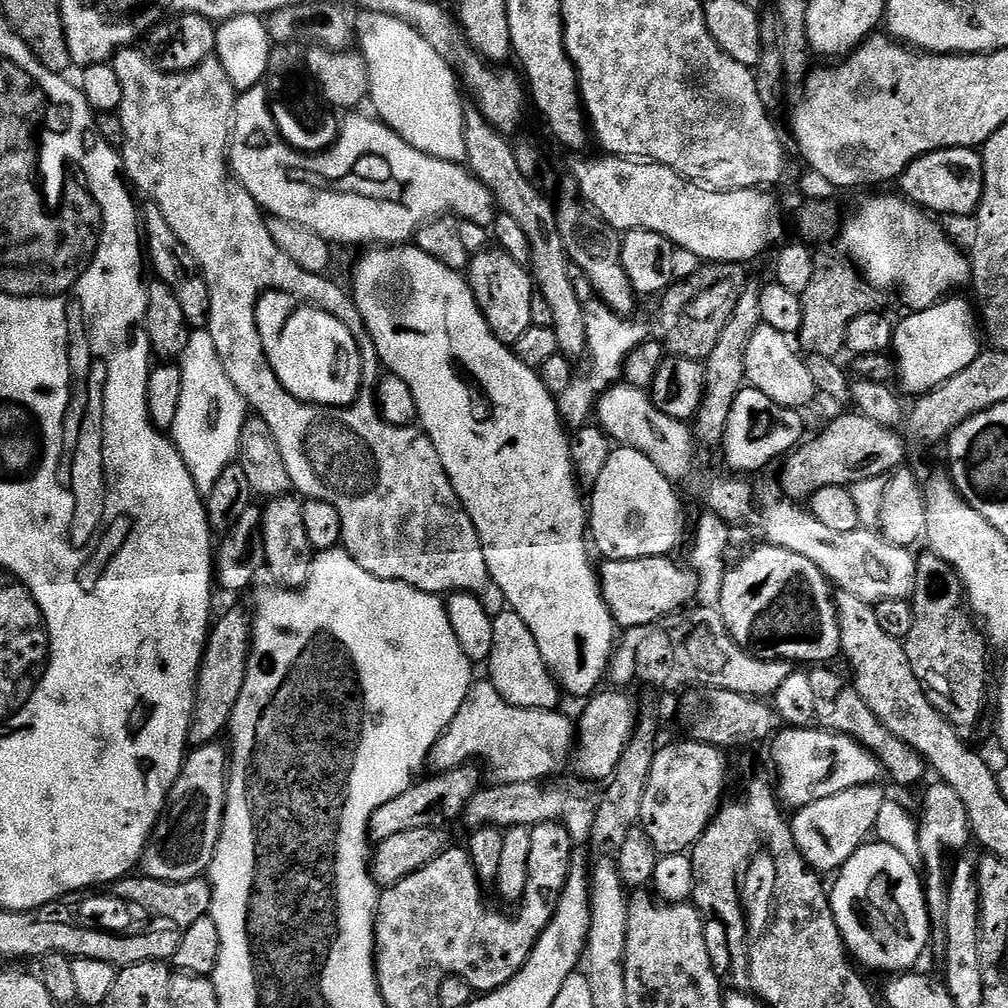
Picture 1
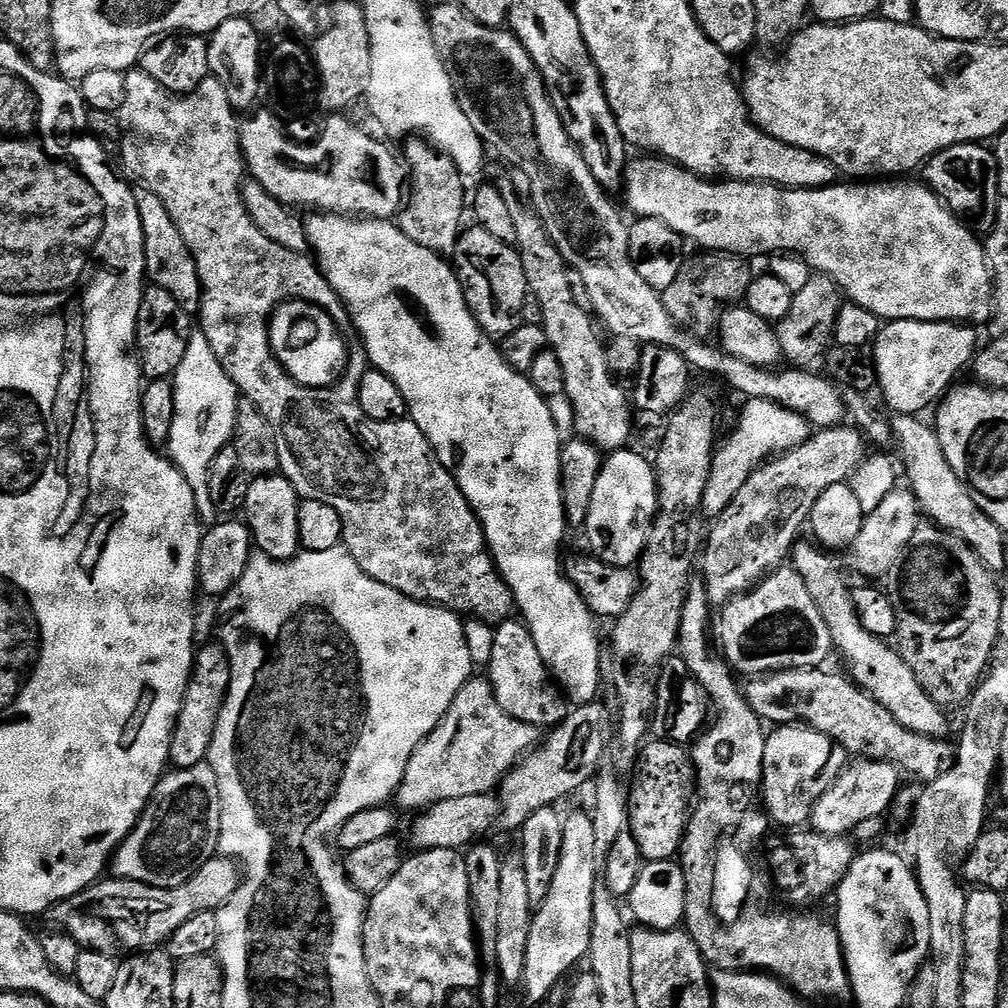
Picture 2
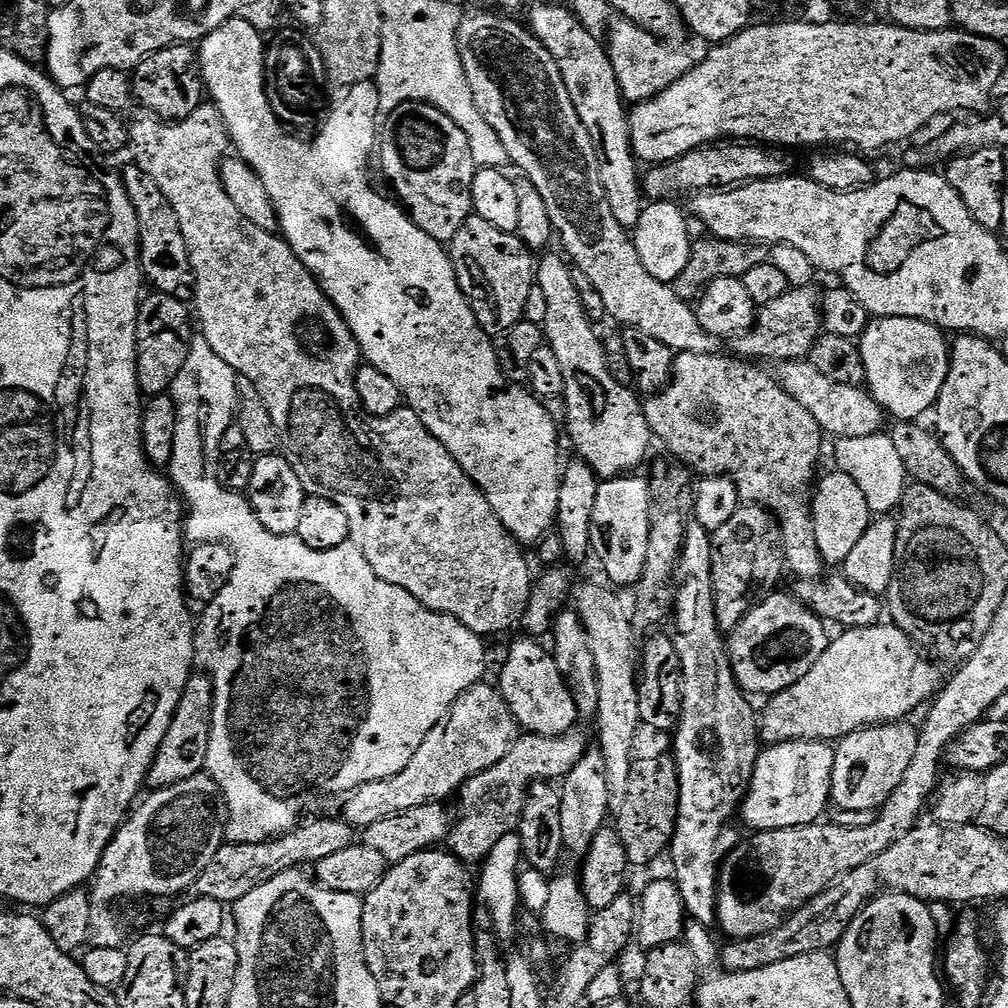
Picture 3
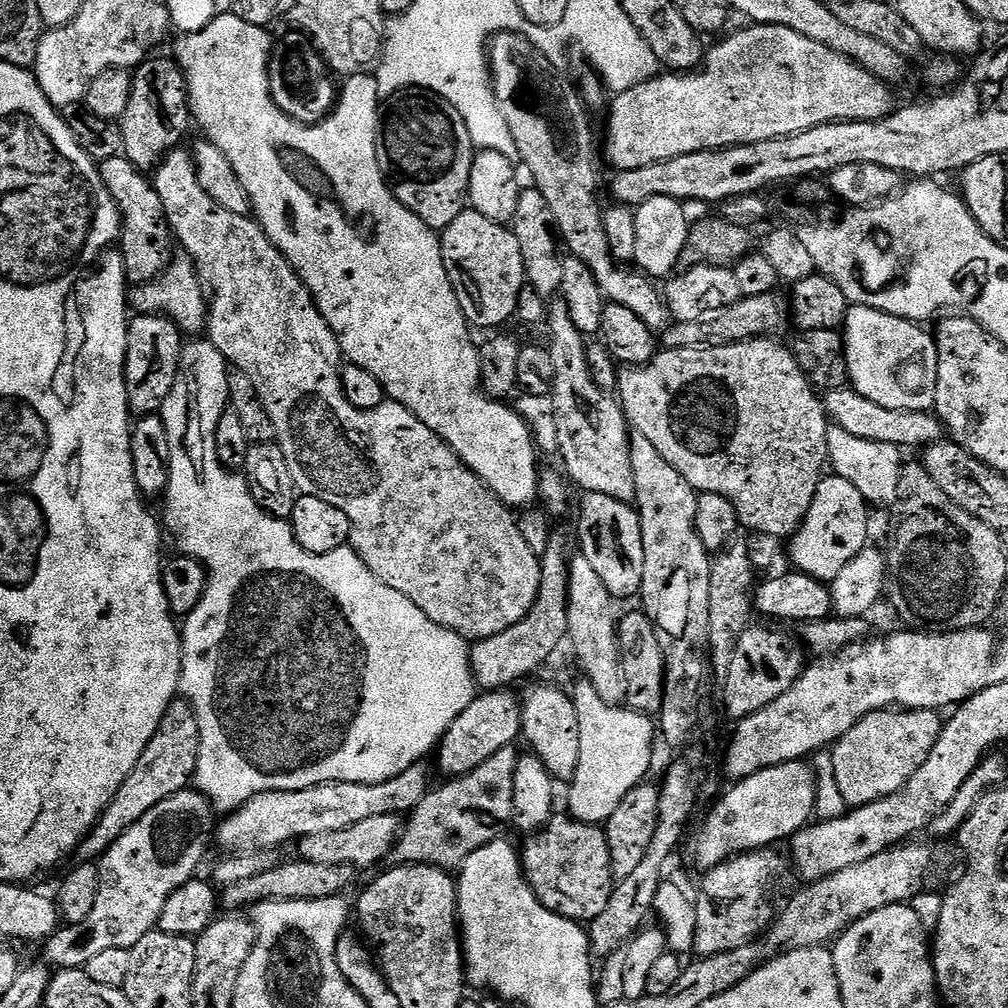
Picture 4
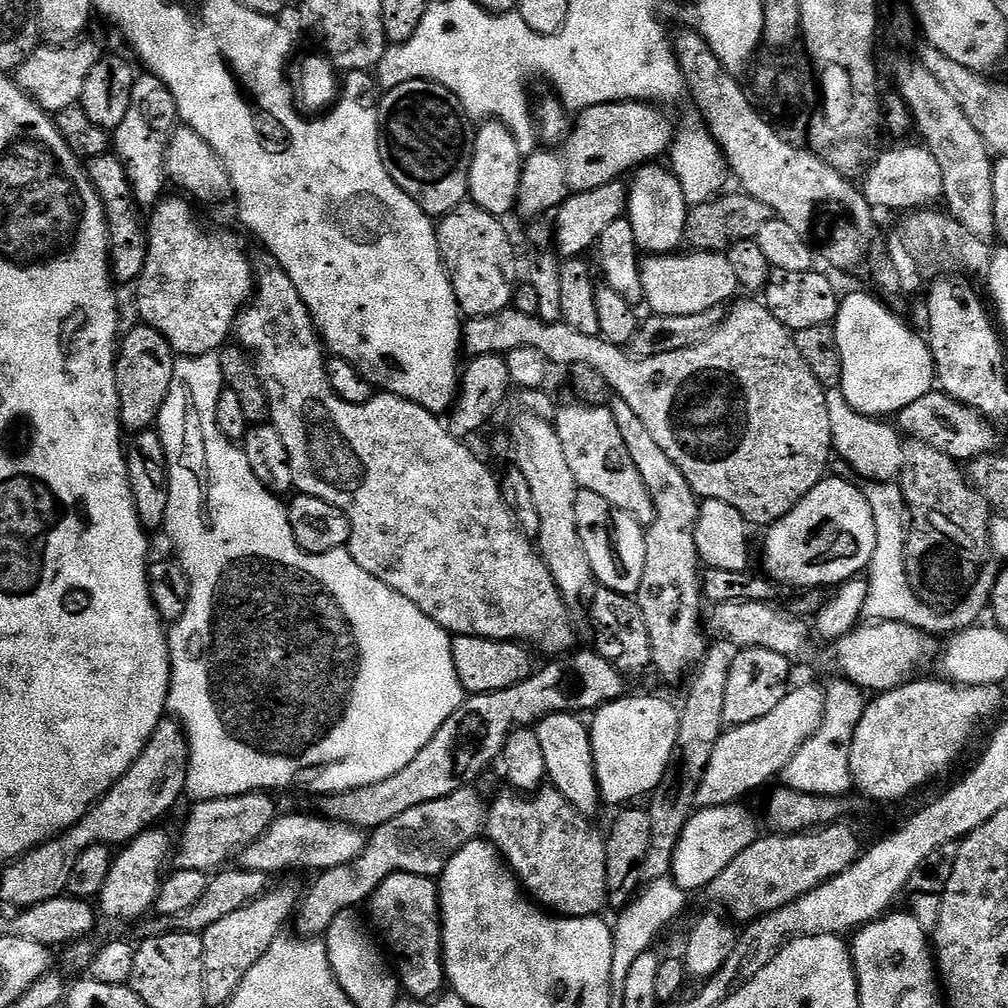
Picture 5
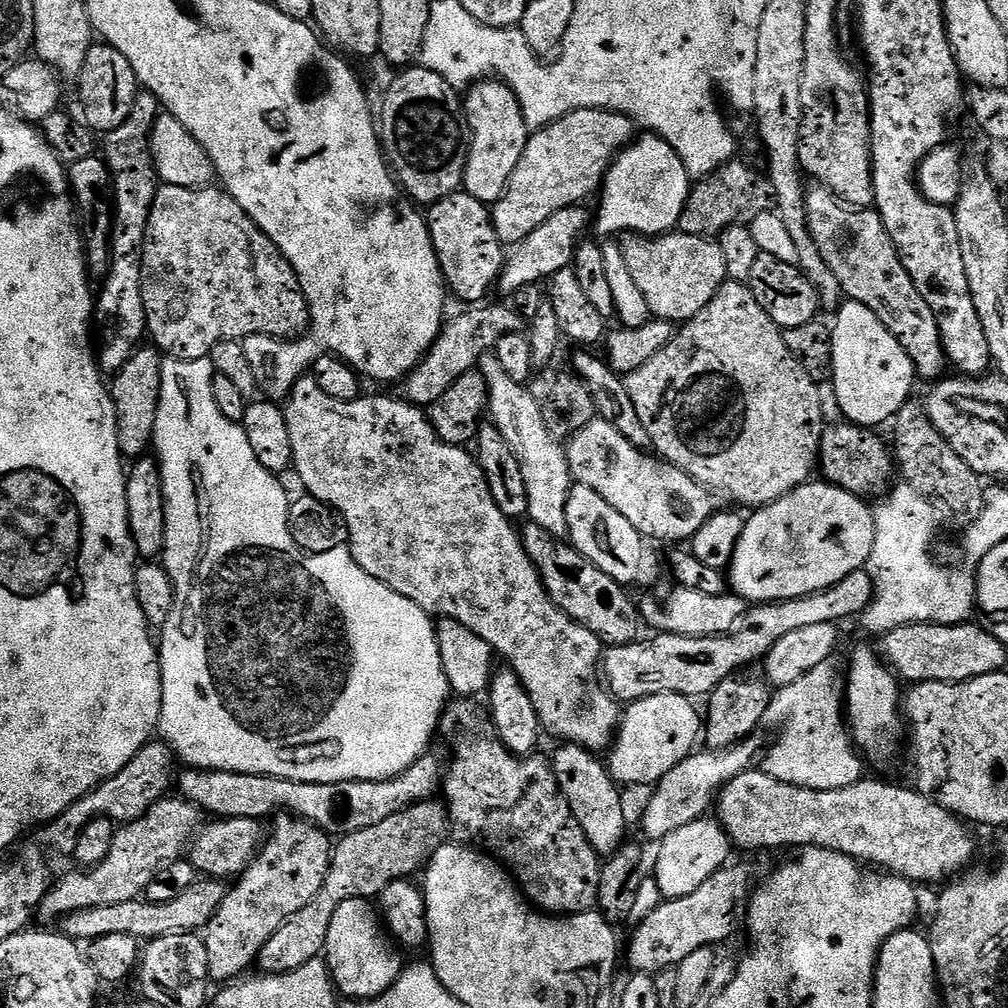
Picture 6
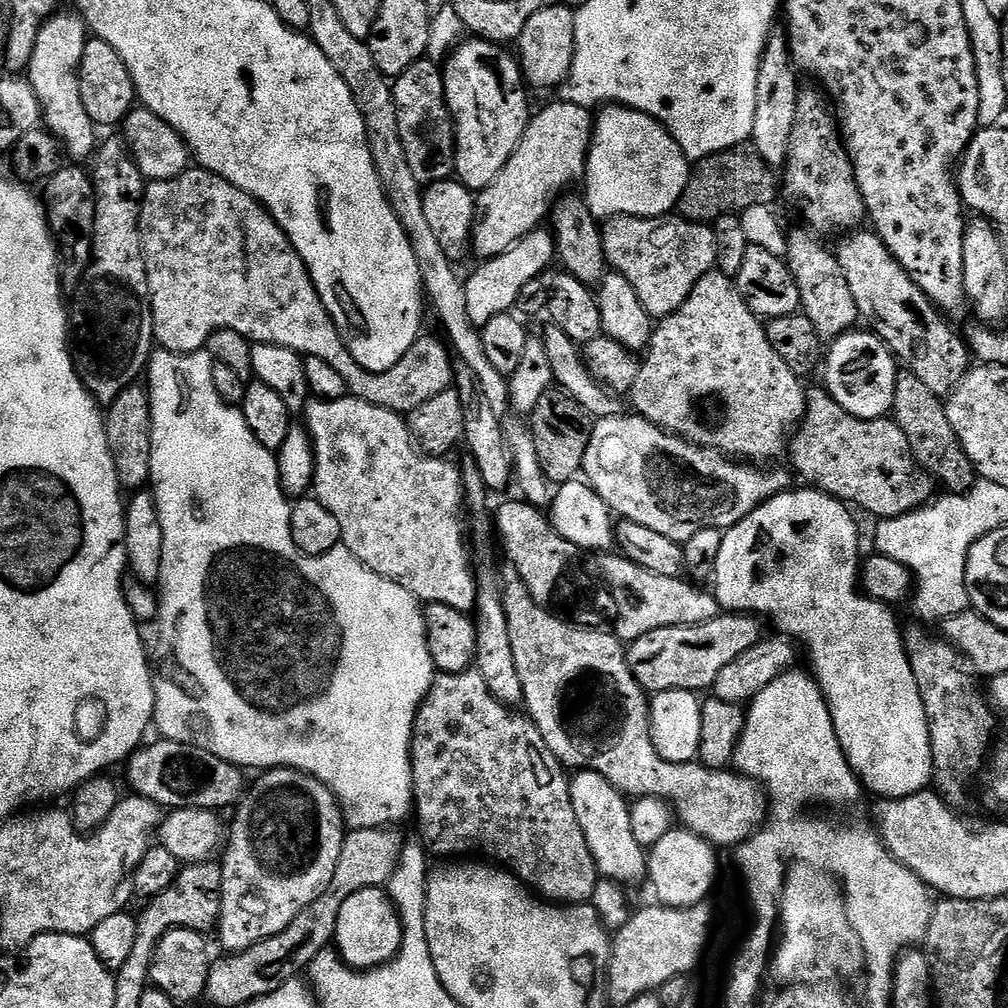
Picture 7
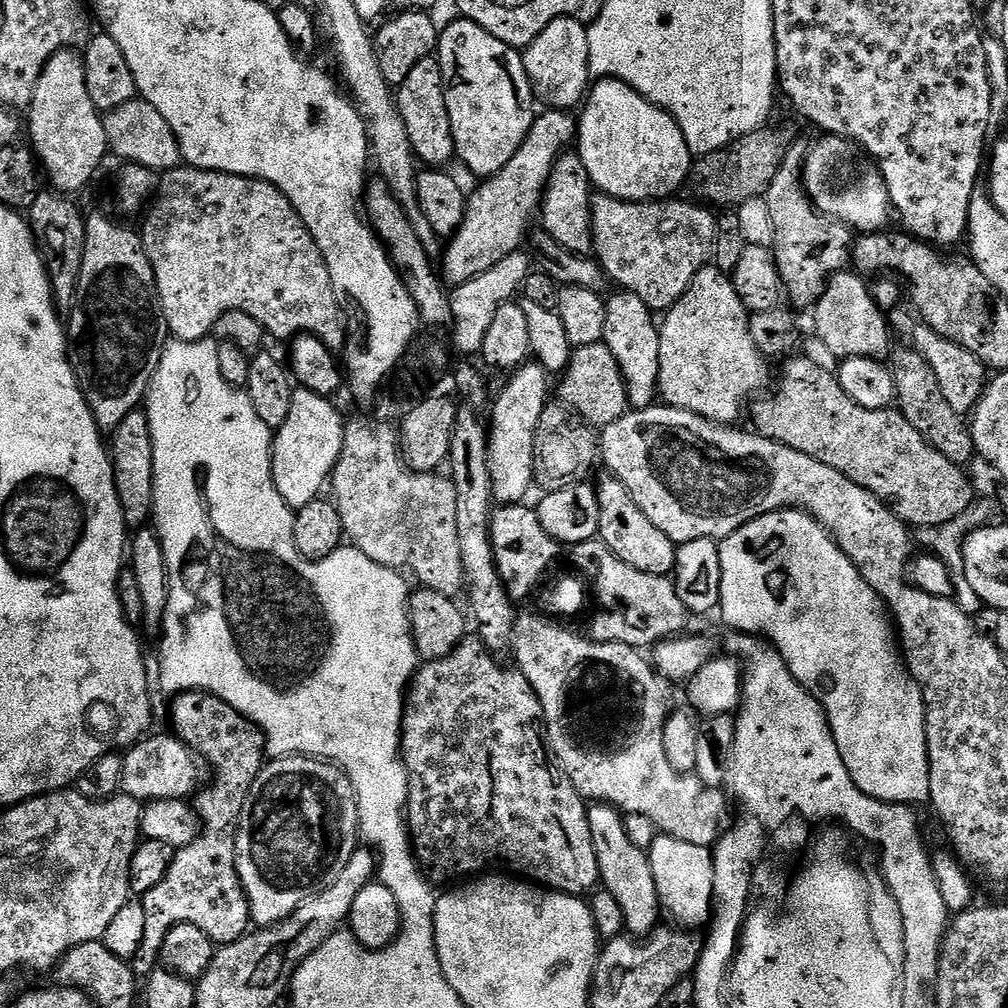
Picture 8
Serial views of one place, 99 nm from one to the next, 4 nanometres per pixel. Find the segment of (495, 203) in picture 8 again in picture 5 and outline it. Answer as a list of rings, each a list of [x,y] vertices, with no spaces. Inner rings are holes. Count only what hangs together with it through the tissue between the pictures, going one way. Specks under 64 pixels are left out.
[[[639,100],[614,102],[602,106],[590,106],[575,117],[564,143],[562,151],[543,152],[537,150],[524,162],[524,173],[520,179],[520,199],[518,212],[528,218],[540,218],[543,212],[551,213],[560,207],[576,192],[589,192],[598,186],[606,186],[610,182],[635,173],[636,169],[659,161],[660,155],[667,153],[674,143],[674,127],[659,107]]]

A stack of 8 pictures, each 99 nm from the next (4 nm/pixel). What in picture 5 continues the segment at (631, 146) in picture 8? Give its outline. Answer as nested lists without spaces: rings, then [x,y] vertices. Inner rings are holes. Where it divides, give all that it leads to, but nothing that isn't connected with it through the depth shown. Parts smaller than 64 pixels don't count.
[[[653,162],[636,169],[628,184],[626,219],[630,226],[634,226],[634,238],[644,254],[672,254],[685,243],[684,231],[690,206],[682,194],[678,178],[667,167],[660,166]]]

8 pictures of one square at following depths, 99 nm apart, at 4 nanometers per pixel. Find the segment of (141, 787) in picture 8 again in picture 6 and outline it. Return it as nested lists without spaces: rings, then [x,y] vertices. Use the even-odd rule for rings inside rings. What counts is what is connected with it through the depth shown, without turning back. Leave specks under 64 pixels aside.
[[[432,755],[418,757],[405,772],[389,780],[347,780],[325,784],[294,782],[262,774],[210,772],[202,768],[185,767],[184,773],[178,776],[179,795],[205,813],[213,812],[211,815],[216,818],[263,821],[266,815],[270,818],[281,810],[291,810],[319,825],[324,832],[347,834],[378,826],[378,822],[394,818],[394,814],[406,810],[411,804],[431,801],[435,797],[432,795],[435,792],[437,795],[442,788],[442,764],[440,768],[439,758]]]

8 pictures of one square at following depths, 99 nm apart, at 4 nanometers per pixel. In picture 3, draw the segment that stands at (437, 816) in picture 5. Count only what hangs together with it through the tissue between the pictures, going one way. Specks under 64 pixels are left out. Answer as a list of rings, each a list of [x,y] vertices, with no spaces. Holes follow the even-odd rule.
[[[575,727],[561,736],[521,734],[514,742],[510,754],[506,754],[498,766],[490,766],[490,770],[474,774],[474,778],[460,787],[460,813],[457,816],[455,813],[454,823],[446,836],[446,848],[461,865],[483,865],[490,850],[494,850],[502,838],[513,835],[519,829],[524,804],[533,784],[563,781],[570,770],[578,766],[590,748],[587,734],[580,731],[579,727]]]

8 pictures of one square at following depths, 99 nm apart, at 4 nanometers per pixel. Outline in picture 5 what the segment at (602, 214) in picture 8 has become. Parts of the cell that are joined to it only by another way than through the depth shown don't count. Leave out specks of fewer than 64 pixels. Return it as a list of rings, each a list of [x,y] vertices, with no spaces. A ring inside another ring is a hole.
[[[684,250],[679,254],[652,254],[641,263],[640,273],[642,274],[644,304],[647,307],[652,307],[649,309],[657,316],[702,314],[711,308],[719,308],[727,305],[737,295],[735,292],[738,292],[738,285],[734,278],[734,269],[730,266],[727,255],[718,252]]]

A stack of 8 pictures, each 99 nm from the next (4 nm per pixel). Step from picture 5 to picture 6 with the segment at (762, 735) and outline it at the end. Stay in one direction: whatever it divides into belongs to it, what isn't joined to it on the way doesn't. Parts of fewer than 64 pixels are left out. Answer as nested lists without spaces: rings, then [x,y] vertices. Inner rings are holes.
[[[756,738],[741,740],[739,744],[716,750],[693,751],[674,770],[670,770],[665,776],[654,785],[652,797],[644,808],[644,832],[653,842],[659,842],[666,838],[666,834],[674,834],[681,826],[701,819],[704,812],[713,807],[714,799],[721,787],[734,779],[738,774],[749,771],[752,764],[757,763],[761,755],[762,747]]]

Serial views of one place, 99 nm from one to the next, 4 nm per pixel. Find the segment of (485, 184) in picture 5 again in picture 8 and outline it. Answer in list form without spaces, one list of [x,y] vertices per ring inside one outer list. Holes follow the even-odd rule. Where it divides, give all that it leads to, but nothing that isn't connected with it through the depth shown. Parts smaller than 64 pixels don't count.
[[[456,18],[453,24],[448,24],[445,28],[443,25],[439,33],[438,59],[444,79],[446,110],[450,114],[458,160],[461,160],[474,175],[480,176],[479,178],[498,174],[498,170],[502,170],[502,166],[506,166],[506,162],[510,162],[510,158],[518,154],[522,142],[532,129],[532,121],[538,115],[523,55],[506,42],[498,42],[494,34],[486,34],[482,26],[463,18]]]

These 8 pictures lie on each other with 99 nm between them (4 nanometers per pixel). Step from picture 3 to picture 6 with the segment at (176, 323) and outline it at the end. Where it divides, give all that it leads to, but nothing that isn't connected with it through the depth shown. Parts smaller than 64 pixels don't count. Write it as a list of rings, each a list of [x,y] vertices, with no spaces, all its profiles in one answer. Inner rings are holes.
[[[141,346],[110,380],[116,411],[116,433],[121,457],[139,458],[153,447],[162,386],[162,353],[155,346]],[[148,347],[148,348],[147,348]]]

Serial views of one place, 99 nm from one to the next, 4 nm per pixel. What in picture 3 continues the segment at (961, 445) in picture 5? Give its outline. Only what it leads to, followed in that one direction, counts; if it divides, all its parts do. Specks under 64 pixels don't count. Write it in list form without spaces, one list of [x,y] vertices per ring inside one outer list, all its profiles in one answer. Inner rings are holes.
[[[785,360],[775,365],[774,375],[781,387],[805,410],[810,410],[820,431],[832,438],[870,438],[881,431],[886,421],[886,413],[879,402],[873,400],[872,393],[863,387],[838,386],[823,374],[818,374],[814,366],[804,360]]]

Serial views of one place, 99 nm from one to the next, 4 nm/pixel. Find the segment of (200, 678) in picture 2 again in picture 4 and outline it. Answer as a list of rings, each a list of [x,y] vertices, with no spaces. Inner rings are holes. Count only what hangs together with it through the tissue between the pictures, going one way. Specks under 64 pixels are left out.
[[[183,698],[173,700],[154,738],[150,738],[146,750],[142,750],[138,766],[130,770],[130,778],[122,782],[110,806],[106,806],[98,822],[88,831],[88,835],[74,853],[75,859],[80,862],[99,861],[100,857],[110,850],[110,846],[114,846],[114,842],[118,842],[118,838],[122,838],[122,834],[126,834],[126,830],[130,830],[130,826],[134,826],[144,814],[154,810],[158,802],[166,802],[170,794],[178,794],[189,787],[196,774],[201,742],[202,734],[198,730],[198,714],[194,706]]]

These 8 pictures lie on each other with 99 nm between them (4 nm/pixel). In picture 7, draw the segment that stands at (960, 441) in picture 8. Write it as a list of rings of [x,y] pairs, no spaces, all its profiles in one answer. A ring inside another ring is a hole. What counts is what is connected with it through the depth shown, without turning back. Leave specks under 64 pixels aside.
[[[904,370],[897,375],[891,415],[902,434],[906,434],[914,458],[929,476],[937,481],[944,480],[944,488],[949,493],[963,493],[975,486],[978,479],[976,467],[970,462],[966,450],[962,450],[962,442],[958,442],[950,418],[946,418],[944,406],[945,401],[934,395],[912,372]]]

